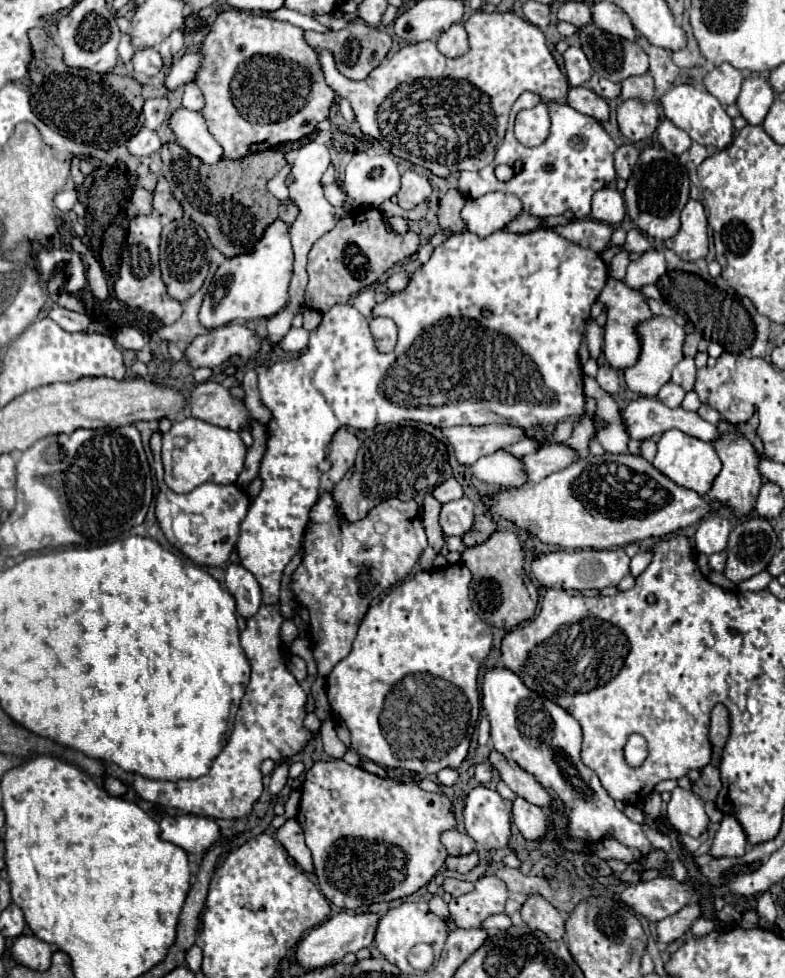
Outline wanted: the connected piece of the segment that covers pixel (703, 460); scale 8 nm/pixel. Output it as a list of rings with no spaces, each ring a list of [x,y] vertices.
[[[668,430],[660,436],[658,452],[656,452],[656,458],[652,460],[652,464],[654,464],[656,470],[660,470],[672,482],[676,482],[682,488],[694,490],[700,496],[704,496],[712,488],[712,482],[714,482],[714,478],[716,478],[716,474],[720,472],[720,466],[722,466],[718,454],[716,454],[716,450],[710,442],[698,440],[698,438],[688,436],[680,430]]]

